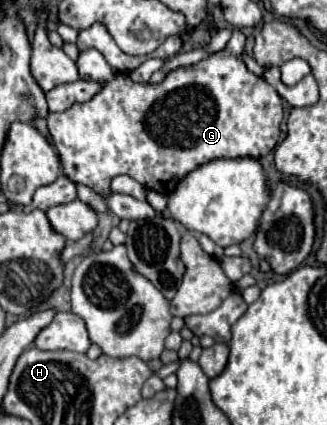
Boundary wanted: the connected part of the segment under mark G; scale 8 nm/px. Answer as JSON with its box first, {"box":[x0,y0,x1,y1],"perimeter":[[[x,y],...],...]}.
{"box":[48,29,282,195],"perimeter":[[[240,29],[232,31],[228,45],[198,61],[196,65],[170,71],[162,83],[138,83],[128,75],[116,75],[116,79],[102,85],[102,89],[84,103],[74,103],[62,113],[48,113],[48,129],[54,139],[64,175],[72,181],[84,183],[98,195],[110,191],[110,181],[116,175],[130,175],[146,189],[170,193],[178,181],[202,163],[212,159],[260,159],[268,155],[280,137],[282,123],[282,99],[278,91],[248,71],[240,59],[244,53],[246,37]]]}

